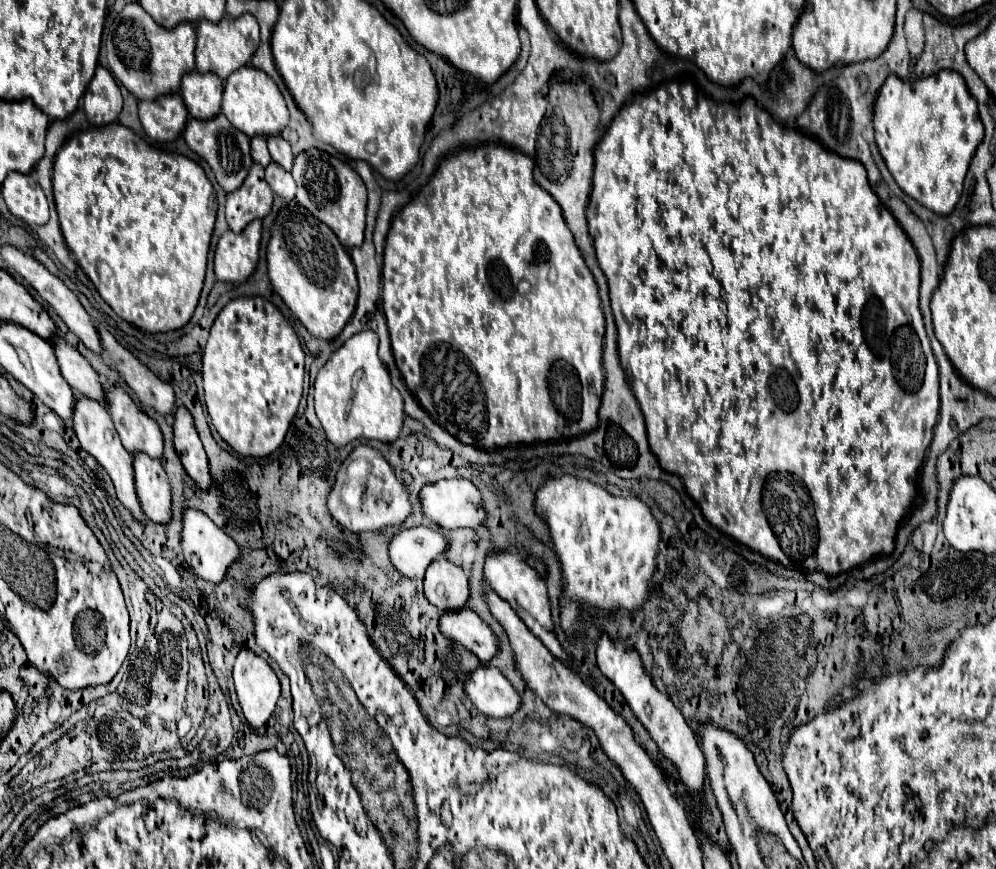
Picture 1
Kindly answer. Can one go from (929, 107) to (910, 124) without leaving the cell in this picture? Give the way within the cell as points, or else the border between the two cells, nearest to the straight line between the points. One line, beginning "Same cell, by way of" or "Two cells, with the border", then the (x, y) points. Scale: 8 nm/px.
Same cell, by way of (917, 113)

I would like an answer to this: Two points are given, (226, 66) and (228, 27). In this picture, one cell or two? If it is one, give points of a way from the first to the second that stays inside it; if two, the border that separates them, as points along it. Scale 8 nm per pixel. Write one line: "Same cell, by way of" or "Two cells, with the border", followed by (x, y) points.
Same cell, by way of (227, 46)

